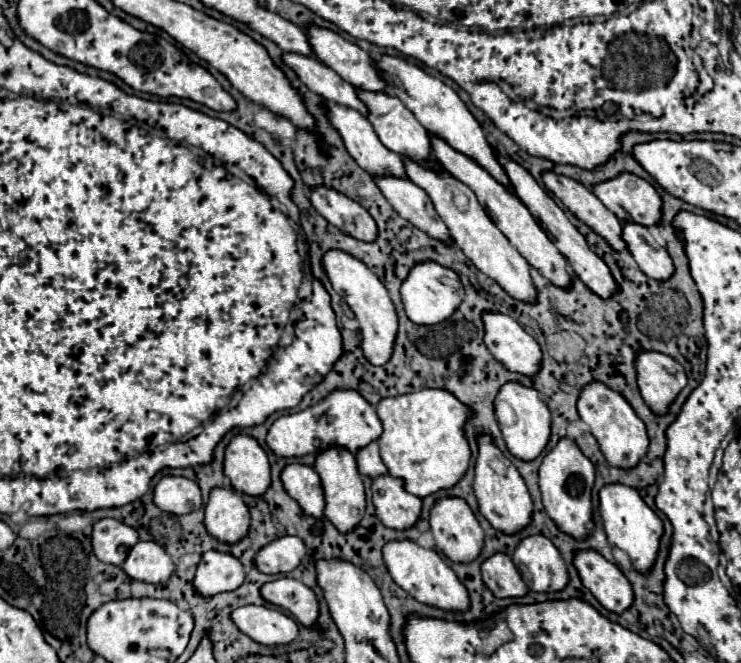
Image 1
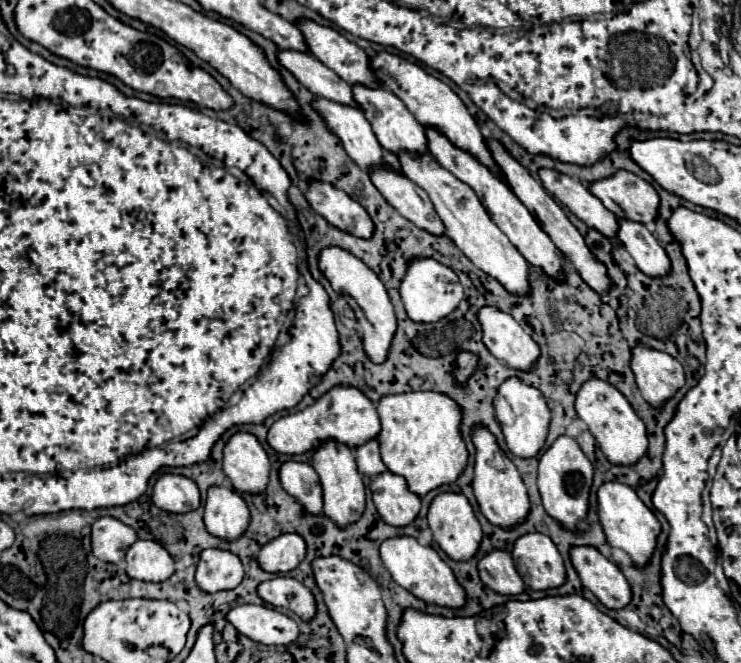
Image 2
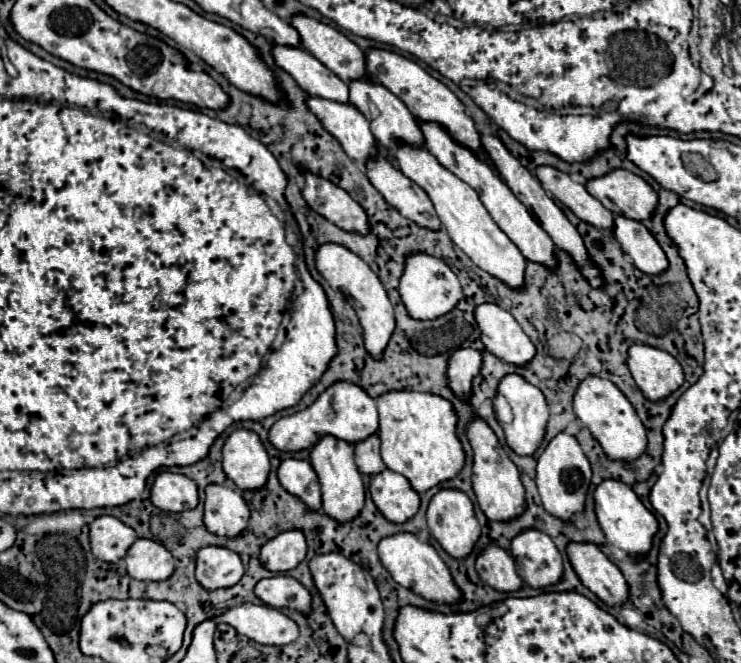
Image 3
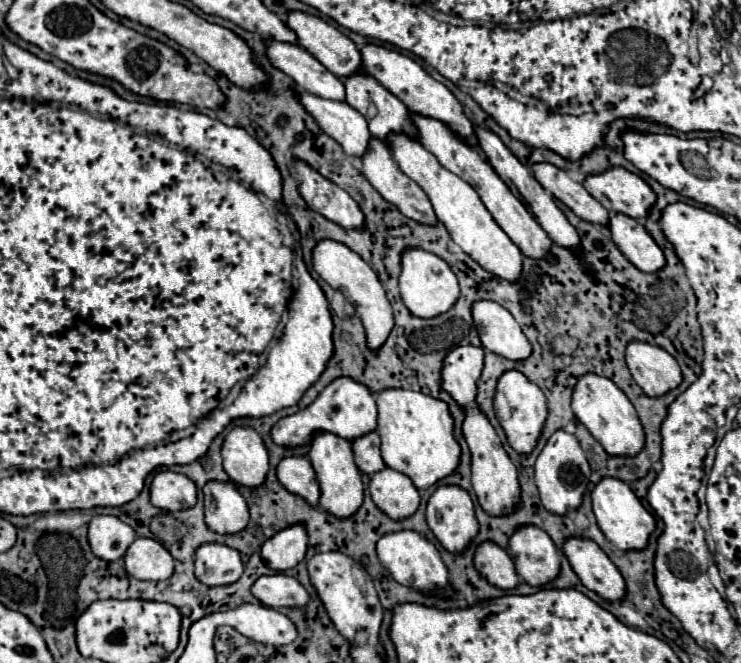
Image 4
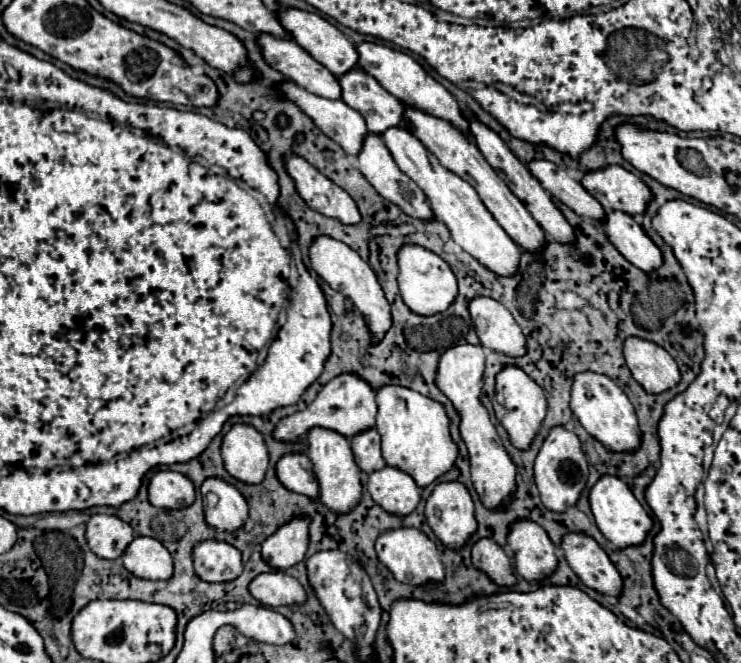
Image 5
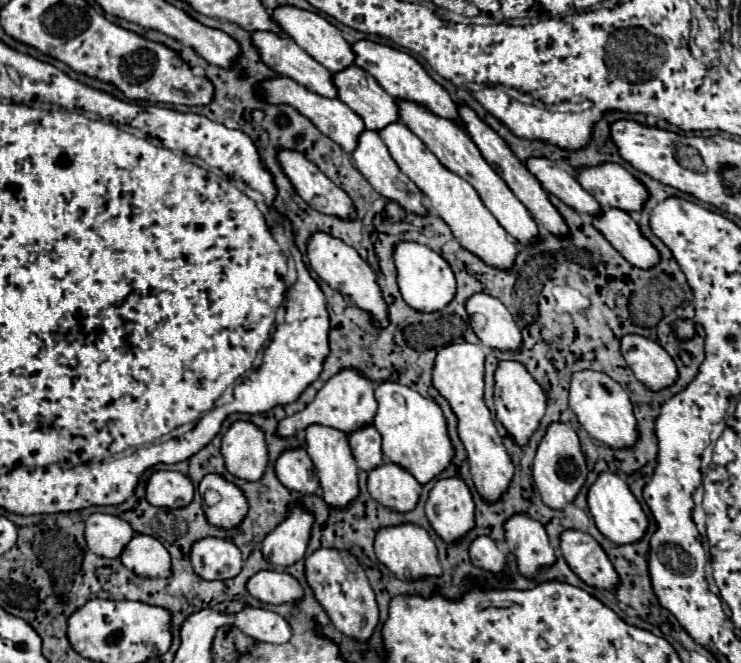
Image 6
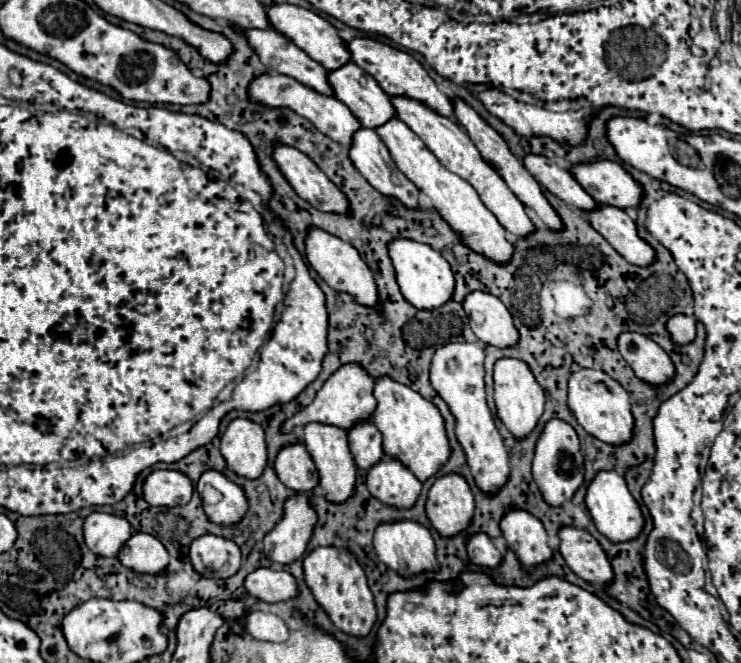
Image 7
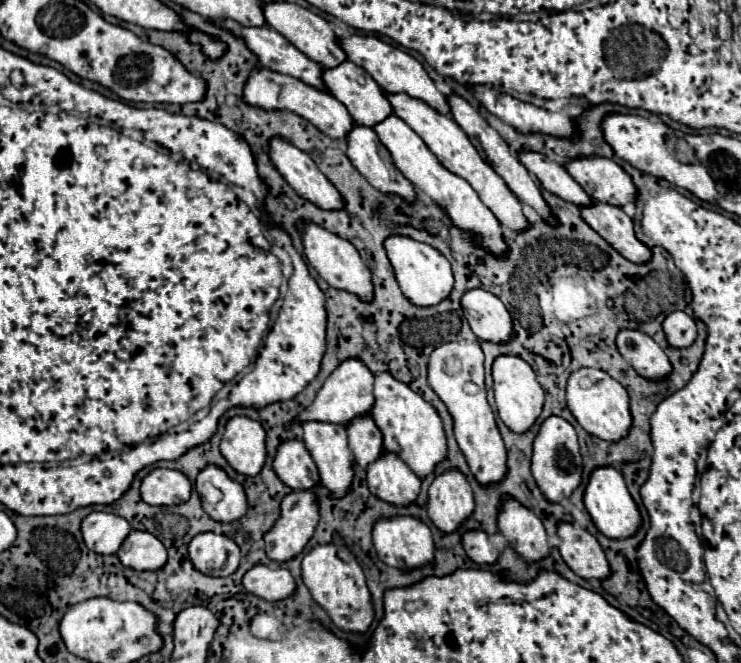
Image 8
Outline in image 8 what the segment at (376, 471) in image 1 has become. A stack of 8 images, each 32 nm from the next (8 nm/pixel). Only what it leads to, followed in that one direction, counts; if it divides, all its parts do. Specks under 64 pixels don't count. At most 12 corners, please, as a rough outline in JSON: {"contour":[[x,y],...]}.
{"contour":[[370,414],[348,424],[358,466],[382,456],[382,432]]}

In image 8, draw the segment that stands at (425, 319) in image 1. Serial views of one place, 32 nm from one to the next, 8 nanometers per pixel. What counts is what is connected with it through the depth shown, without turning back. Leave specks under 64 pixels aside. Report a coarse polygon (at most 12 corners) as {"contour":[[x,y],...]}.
{"contour":[[406,236],[384,242],[400,290],[436,306],[454,286],[450,262]]}

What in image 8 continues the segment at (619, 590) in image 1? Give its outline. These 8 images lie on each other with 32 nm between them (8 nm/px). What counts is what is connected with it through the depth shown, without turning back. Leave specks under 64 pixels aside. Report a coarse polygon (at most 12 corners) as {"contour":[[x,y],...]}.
{"contour":[[562,522],[560,554],[584,580],[608,578],[604,550],[588,530]]}

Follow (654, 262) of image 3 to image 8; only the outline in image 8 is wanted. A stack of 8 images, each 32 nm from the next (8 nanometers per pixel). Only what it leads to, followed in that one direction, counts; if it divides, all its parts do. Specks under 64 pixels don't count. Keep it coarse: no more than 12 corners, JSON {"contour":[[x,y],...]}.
{"contour":[[594,202],[582,218],[626,260],[646,264],[652,250],[622,208]]}

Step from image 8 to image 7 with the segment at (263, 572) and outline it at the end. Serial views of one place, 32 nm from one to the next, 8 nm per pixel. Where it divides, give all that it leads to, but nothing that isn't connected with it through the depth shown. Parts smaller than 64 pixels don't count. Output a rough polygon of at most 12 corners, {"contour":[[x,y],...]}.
{"contour":[[258,568],[246,578],[250,596],[284,602],[298,596],[286,570]]}

